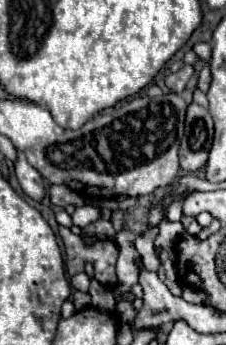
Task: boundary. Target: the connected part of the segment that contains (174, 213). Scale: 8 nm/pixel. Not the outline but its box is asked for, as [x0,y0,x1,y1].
[167,193,189,221]

